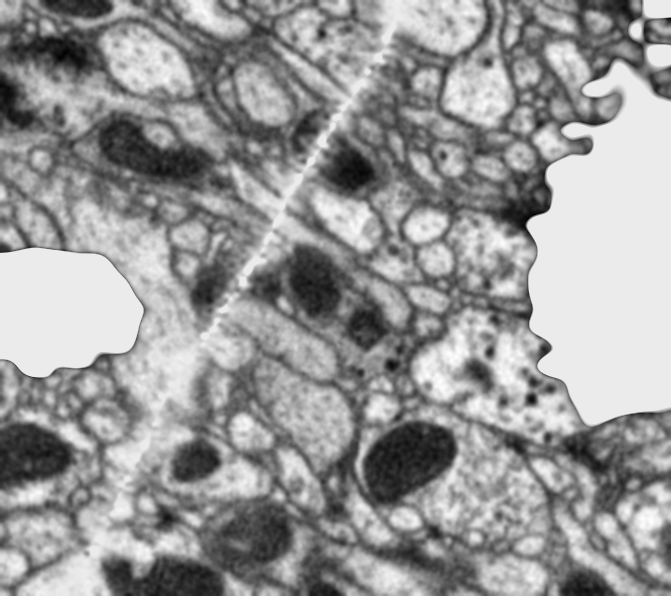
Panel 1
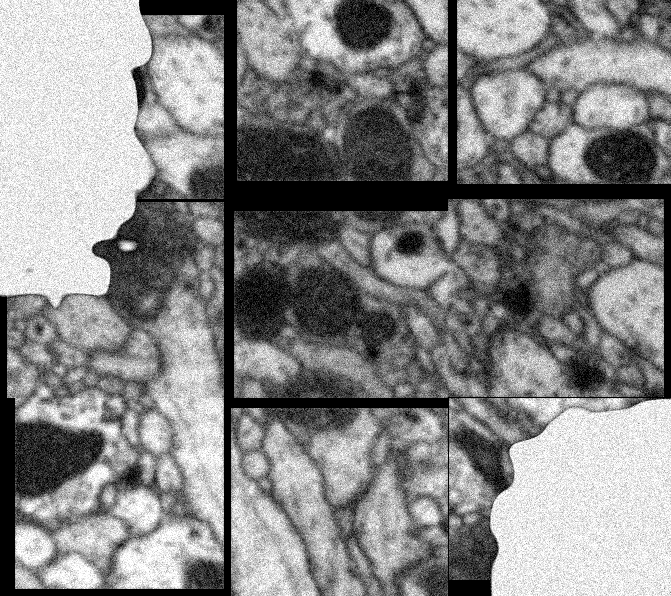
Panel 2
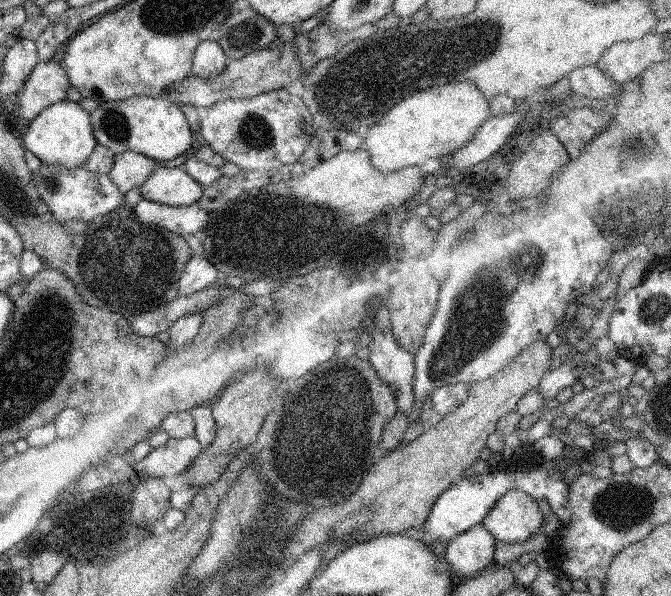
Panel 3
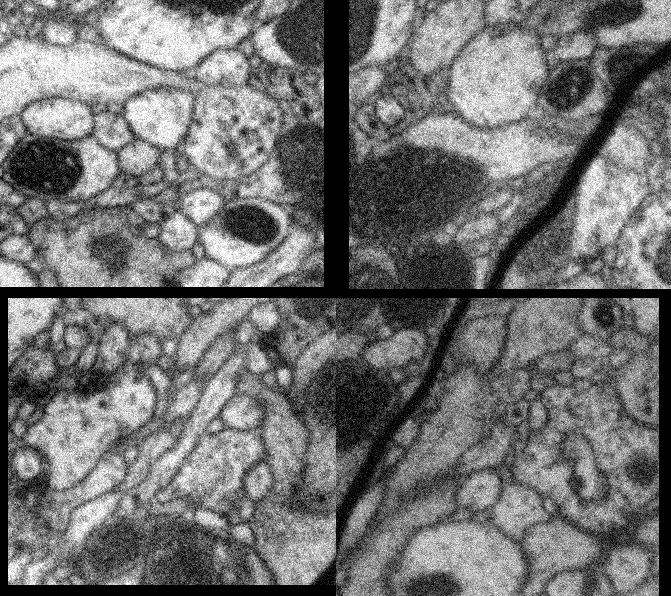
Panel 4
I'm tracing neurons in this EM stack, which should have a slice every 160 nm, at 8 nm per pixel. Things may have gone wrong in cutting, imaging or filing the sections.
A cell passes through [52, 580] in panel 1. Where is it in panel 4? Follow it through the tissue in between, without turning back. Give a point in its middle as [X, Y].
[456, 569]

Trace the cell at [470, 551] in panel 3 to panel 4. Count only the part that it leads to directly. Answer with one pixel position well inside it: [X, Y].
[479, 491]

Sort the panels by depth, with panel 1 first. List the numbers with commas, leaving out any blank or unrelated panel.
1, 2, 4, 3

